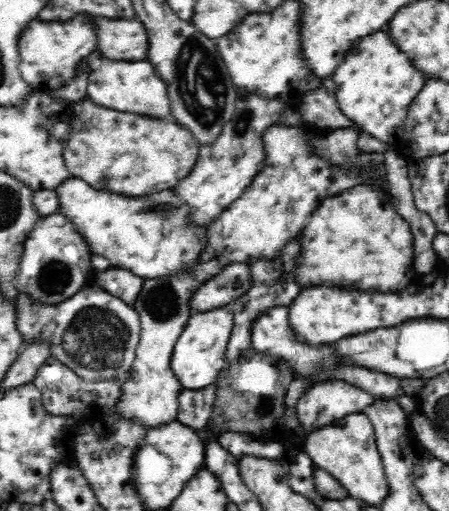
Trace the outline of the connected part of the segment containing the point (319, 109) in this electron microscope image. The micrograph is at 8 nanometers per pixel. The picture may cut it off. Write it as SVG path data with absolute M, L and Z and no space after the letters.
M332 77L323 79L322 87L303 96L299 107L305 124L329 128L354 128L359 130L354 120L338 107L335 95L336 84Z

